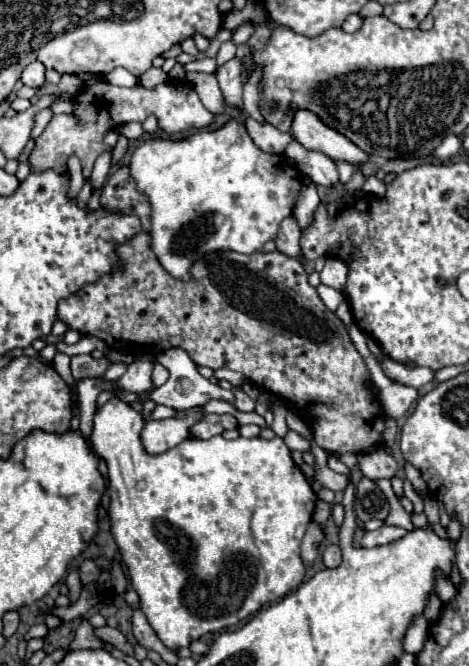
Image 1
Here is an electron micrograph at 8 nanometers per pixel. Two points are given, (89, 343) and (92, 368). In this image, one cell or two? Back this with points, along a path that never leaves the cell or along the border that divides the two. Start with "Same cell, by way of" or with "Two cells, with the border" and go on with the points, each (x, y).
Two cells, with the border (71, 357), (80, 355), (91, 355)

